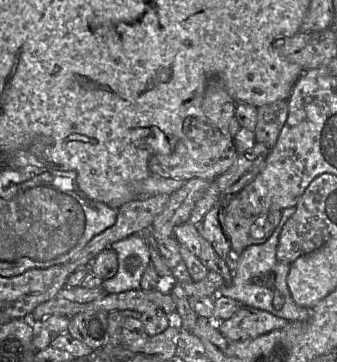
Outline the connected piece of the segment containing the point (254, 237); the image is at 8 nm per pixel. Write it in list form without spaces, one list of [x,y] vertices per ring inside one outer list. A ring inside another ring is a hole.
[[[233,198],[224,210],[224,223],[230,237],[231,249],[240,255],[249,246],[263,244],[276,229],[280,218],[280,210],[241,217],[238,199]]]

